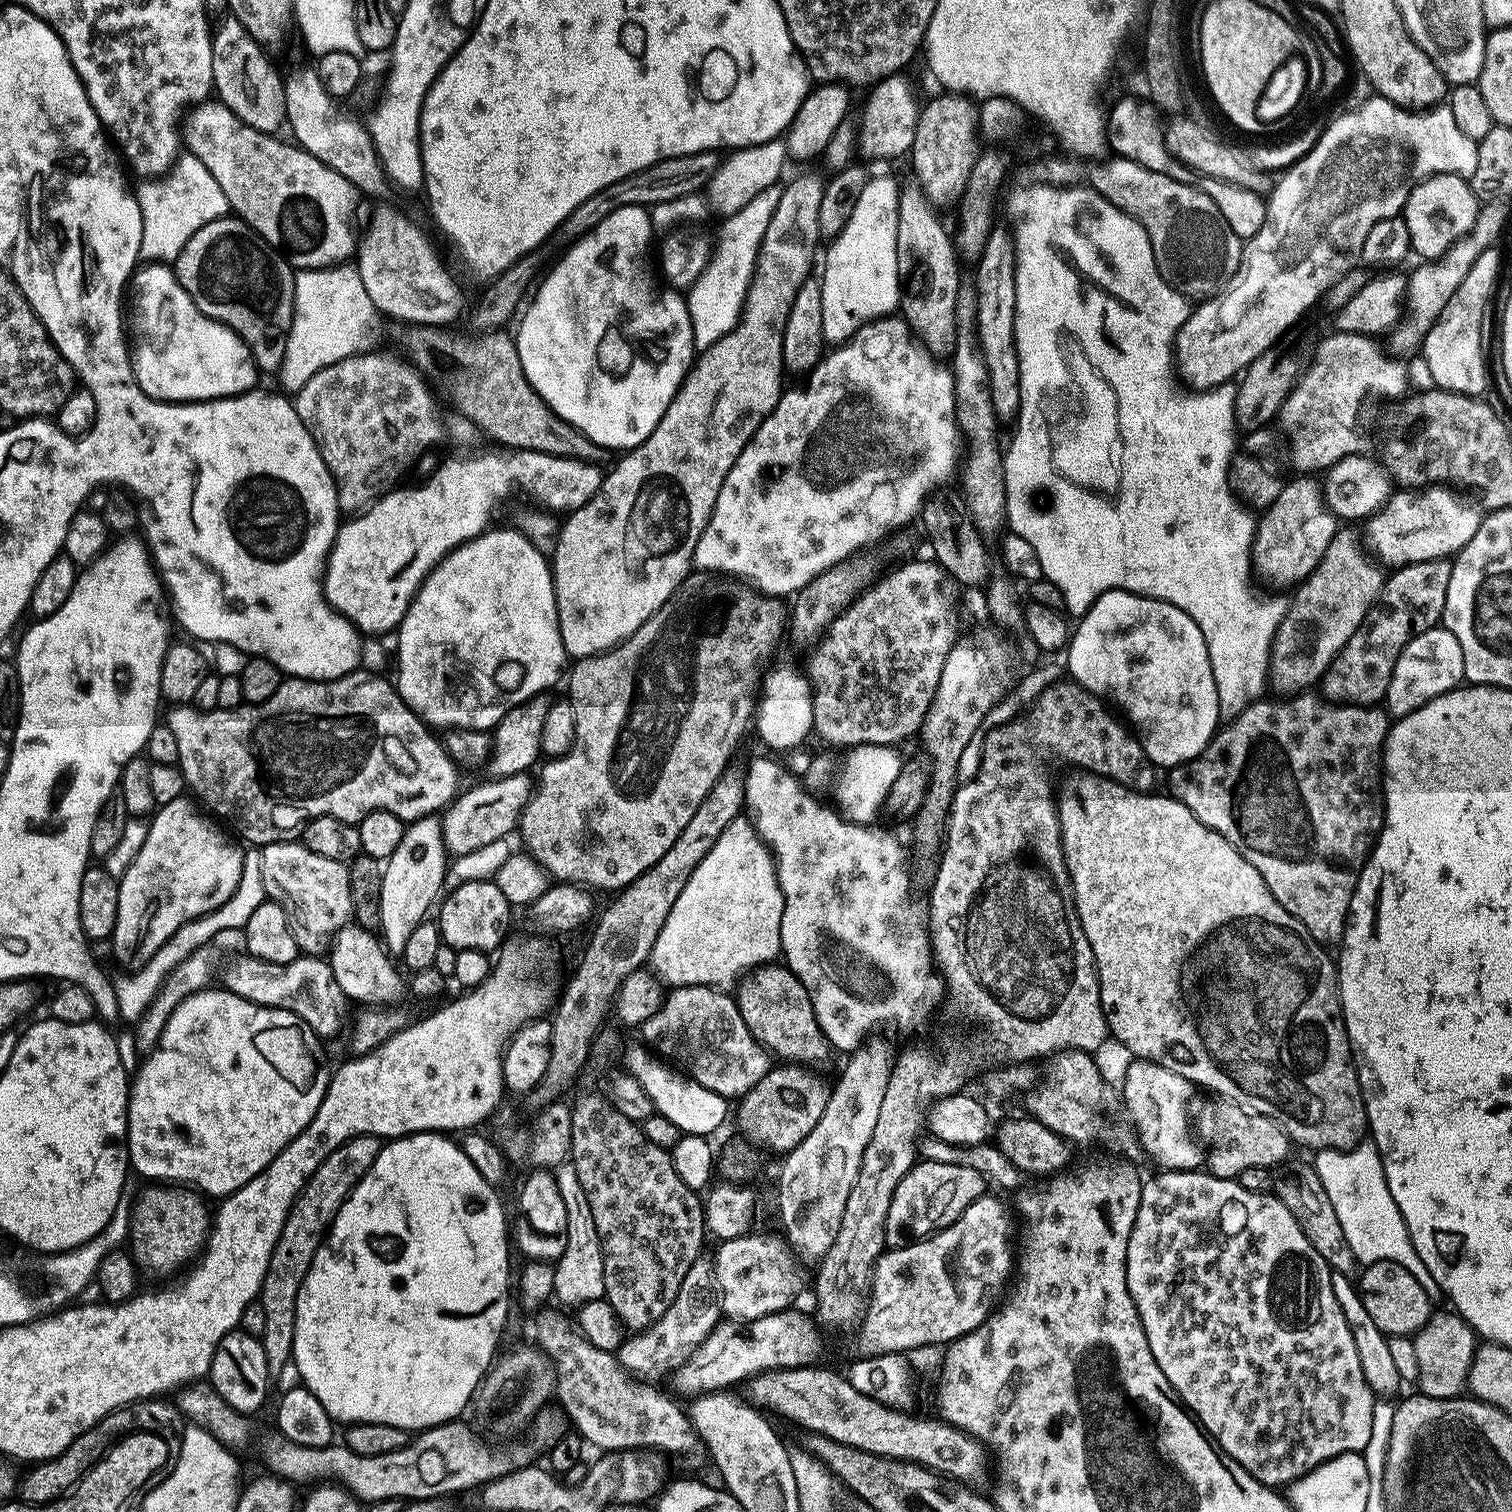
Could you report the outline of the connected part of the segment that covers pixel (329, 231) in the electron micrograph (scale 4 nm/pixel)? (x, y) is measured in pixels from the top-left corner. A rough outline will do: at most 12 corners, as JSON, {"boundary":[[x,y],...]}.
{"boundary":[[197,105],[187,151],[293,269],[355,253],[355,186]]}

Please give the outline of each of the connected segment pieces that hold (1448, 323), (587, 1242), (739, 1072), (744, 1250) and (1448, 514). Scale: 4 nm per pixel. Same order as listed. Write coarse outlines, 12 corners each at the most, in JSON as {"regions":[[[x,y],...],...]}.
{"regions":[[[1478,254],[1424,335],[1437,389],[1490,388],[1484,319],[1502,276]],[[571,1162],[555,1169],[566,1202],[566,1250],[554,1296],[604,1299],[604,1255]],[[672,988],[643,1043],[725,1098],[768,1073],[735,999]],[[780,1239],[719,1241],[711,1261],[721,1313],[783,1312],[800,1288]],[[1448,486],[1395,491],[1368,517],[1381,565],[1442,560],[1481,509]]]}

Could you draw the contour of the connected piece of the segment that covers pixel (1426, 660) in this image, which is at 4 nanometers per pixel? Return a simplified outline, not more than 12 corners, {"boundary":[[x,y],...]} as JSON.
{"boundary":[[1448,628],[1414,636],[1383,703],[1399,718],[1464,683]]}

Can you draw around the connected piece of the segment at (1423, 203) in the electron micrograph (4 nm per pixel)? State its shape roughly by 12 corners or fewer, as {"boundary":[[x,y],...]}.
{"boundary":[[1463,176],[1414,185],[1402,213],[1412,252],[1439,260],[1481,207]]}

